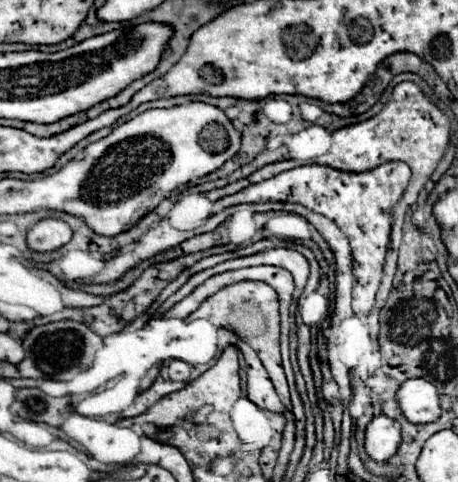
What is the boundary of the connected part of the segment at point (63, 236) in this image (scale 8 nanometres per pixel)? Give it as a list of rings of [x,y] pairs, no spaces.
[[[40,219],[28,231],[28,245],[34,251],[54,251],[72,239],[72,229],[62,219]]]

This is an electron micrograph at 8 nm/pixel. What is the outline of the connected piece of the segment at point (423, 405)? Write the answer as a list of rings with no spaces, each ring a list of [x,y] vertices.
[[[408,379],[396,393],[400,409],[410,423],[432,423],[440,417],[438,391],[424,379]]]

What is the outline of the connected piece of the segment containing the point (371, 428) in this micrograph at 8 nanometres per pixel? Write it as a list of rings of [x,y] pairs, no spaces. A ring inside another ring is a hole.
[[[378,415],[374,417],[368,427],[366,427],[366,453],[374,461],[386,461],[390,459],[398,445],[400,445],[400,423],[386,417]]]

